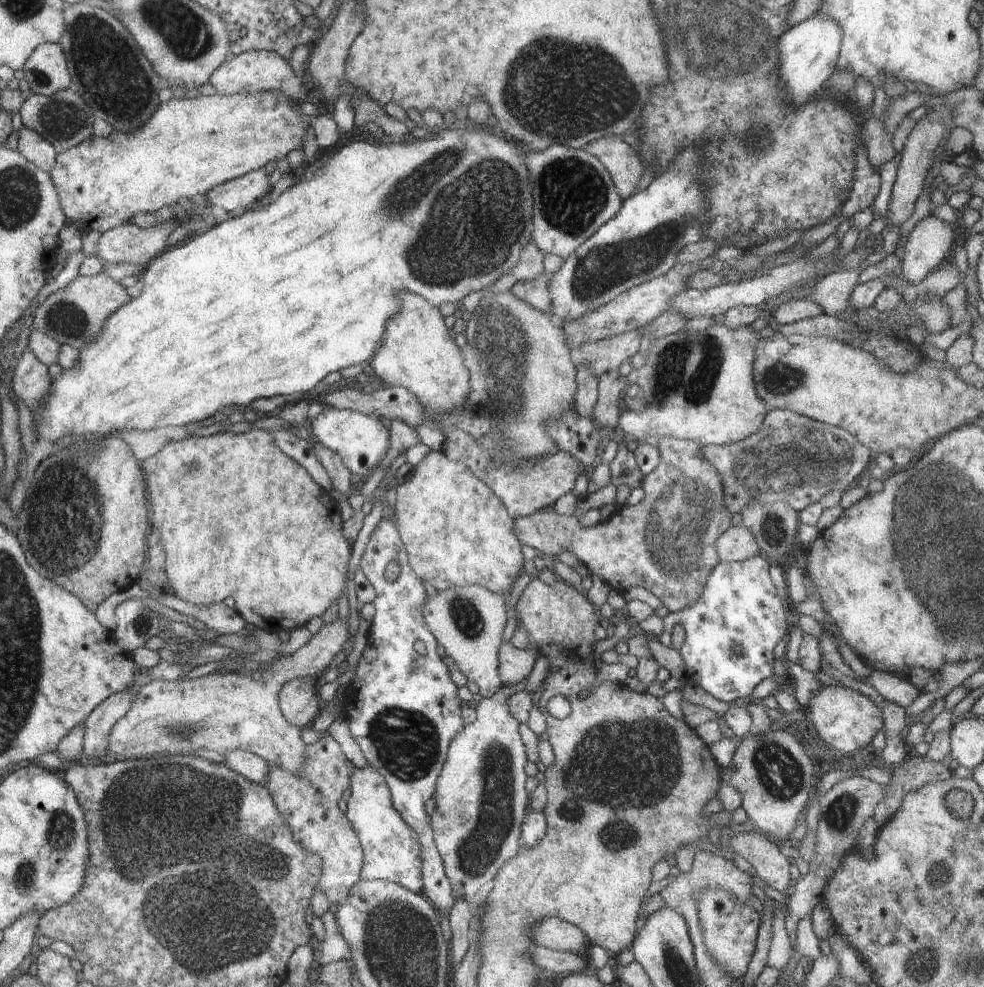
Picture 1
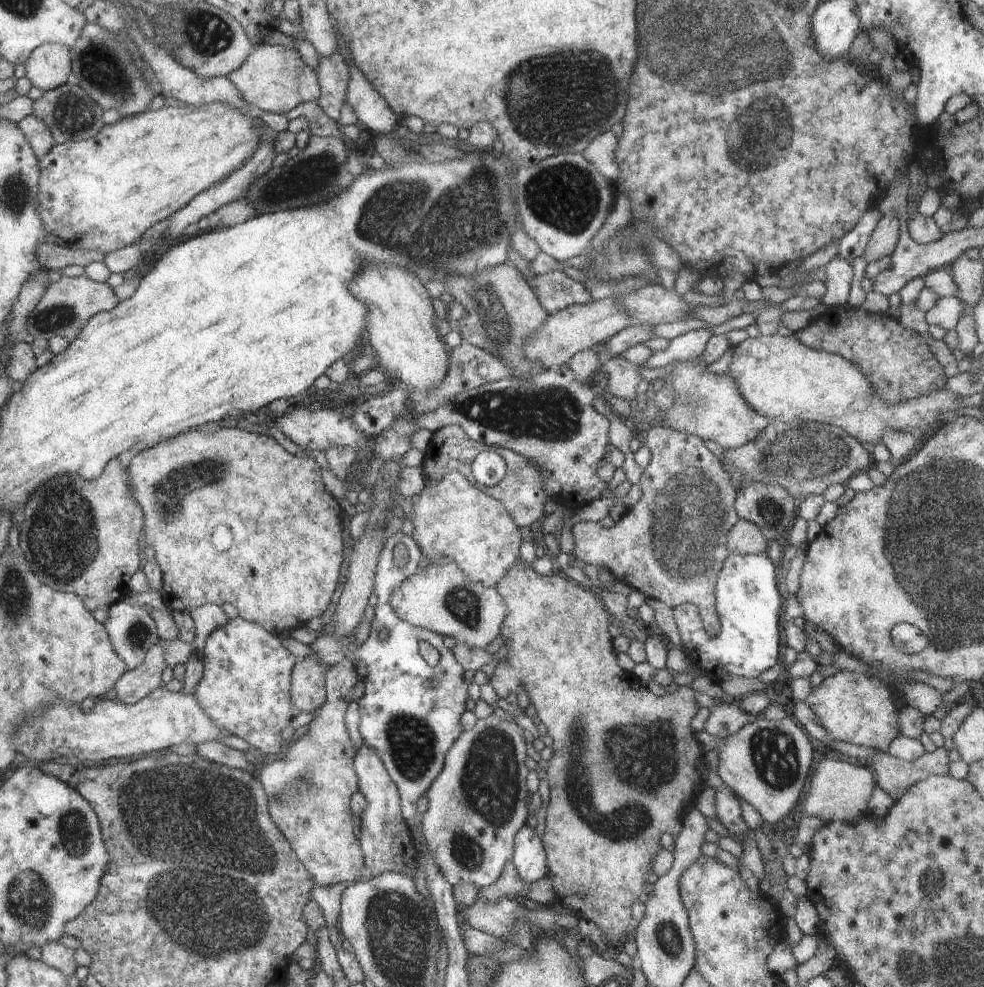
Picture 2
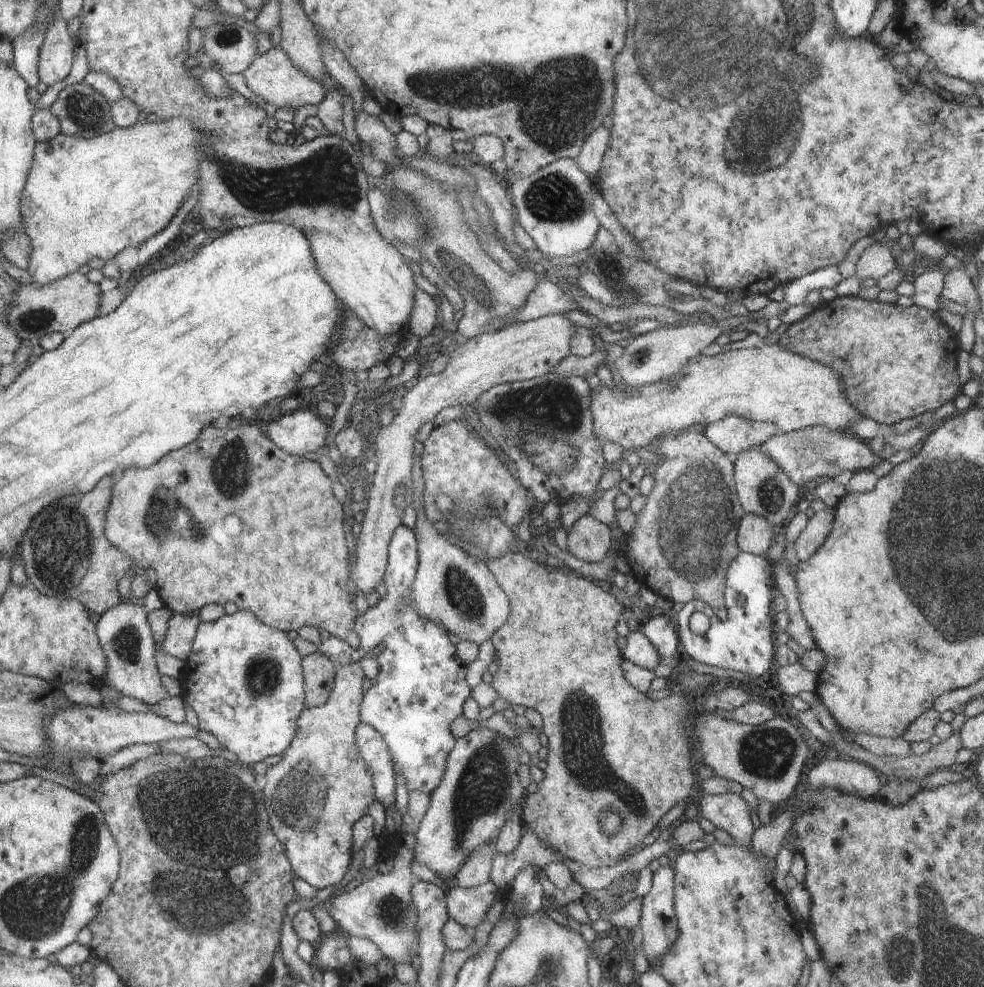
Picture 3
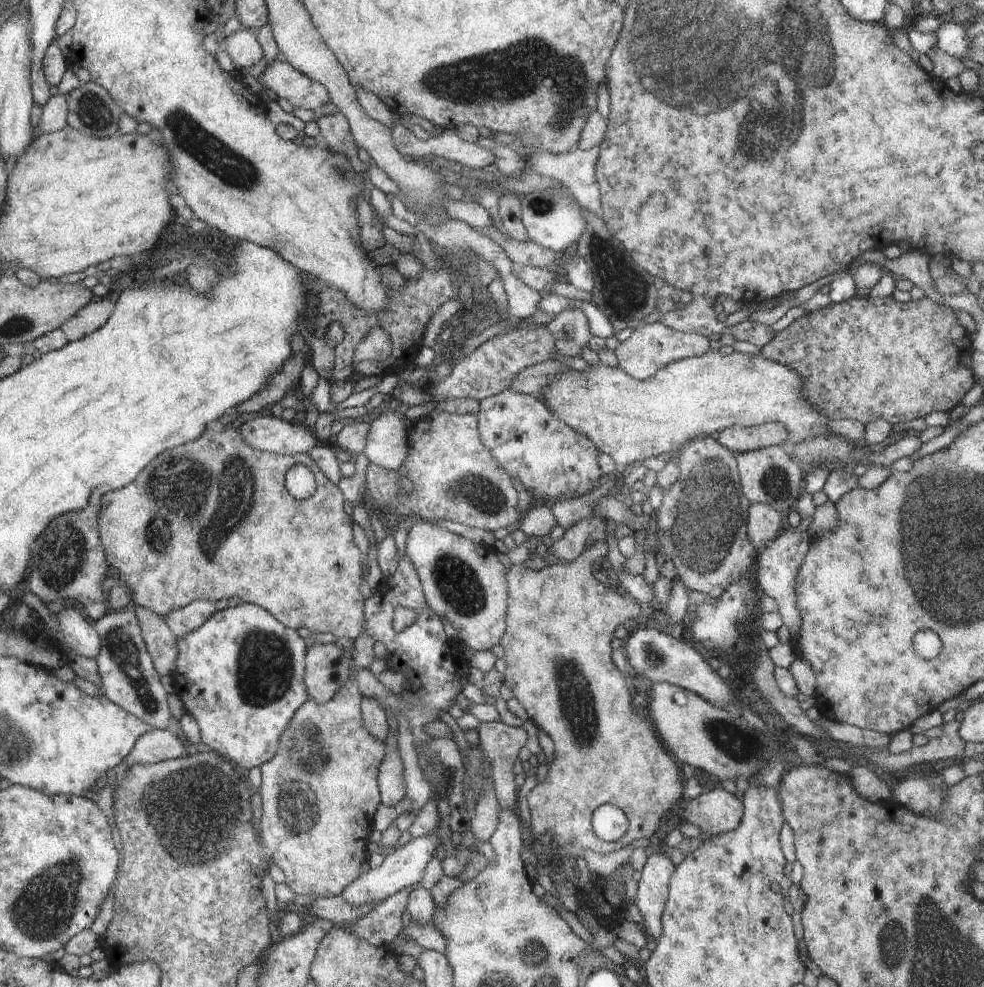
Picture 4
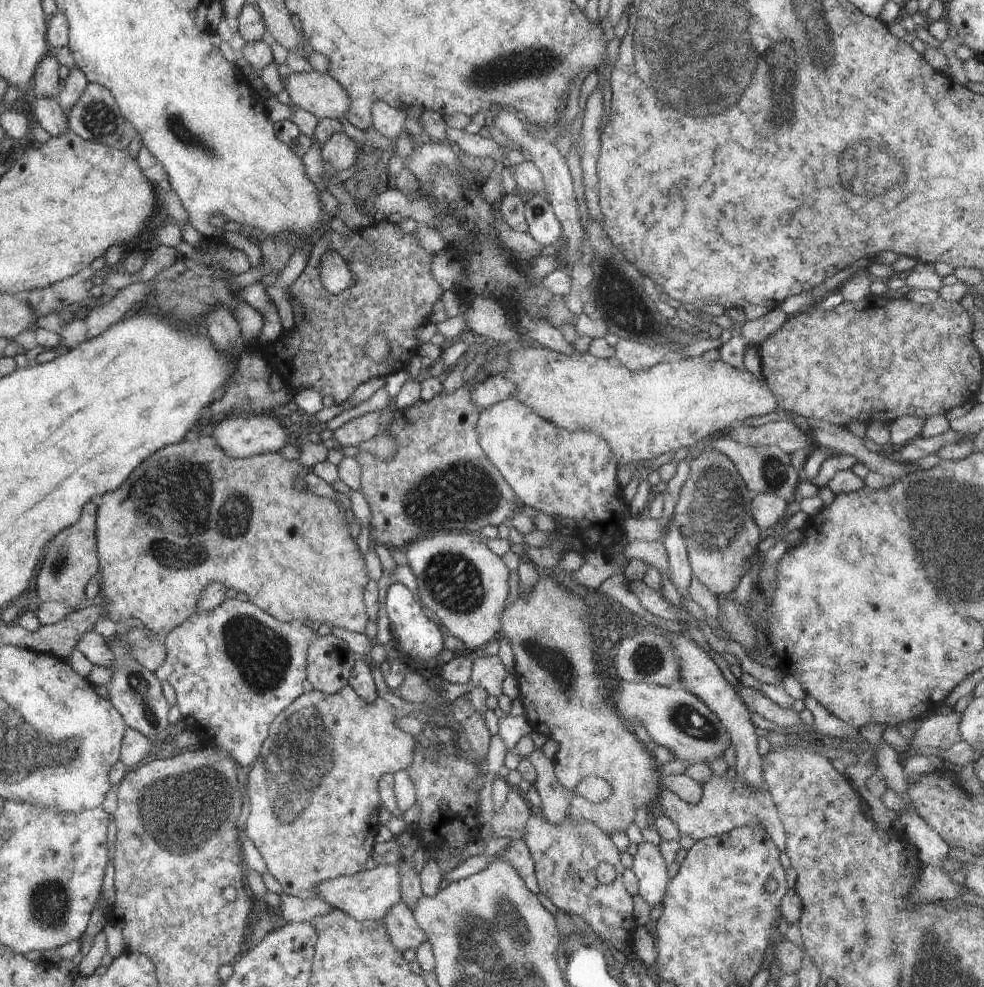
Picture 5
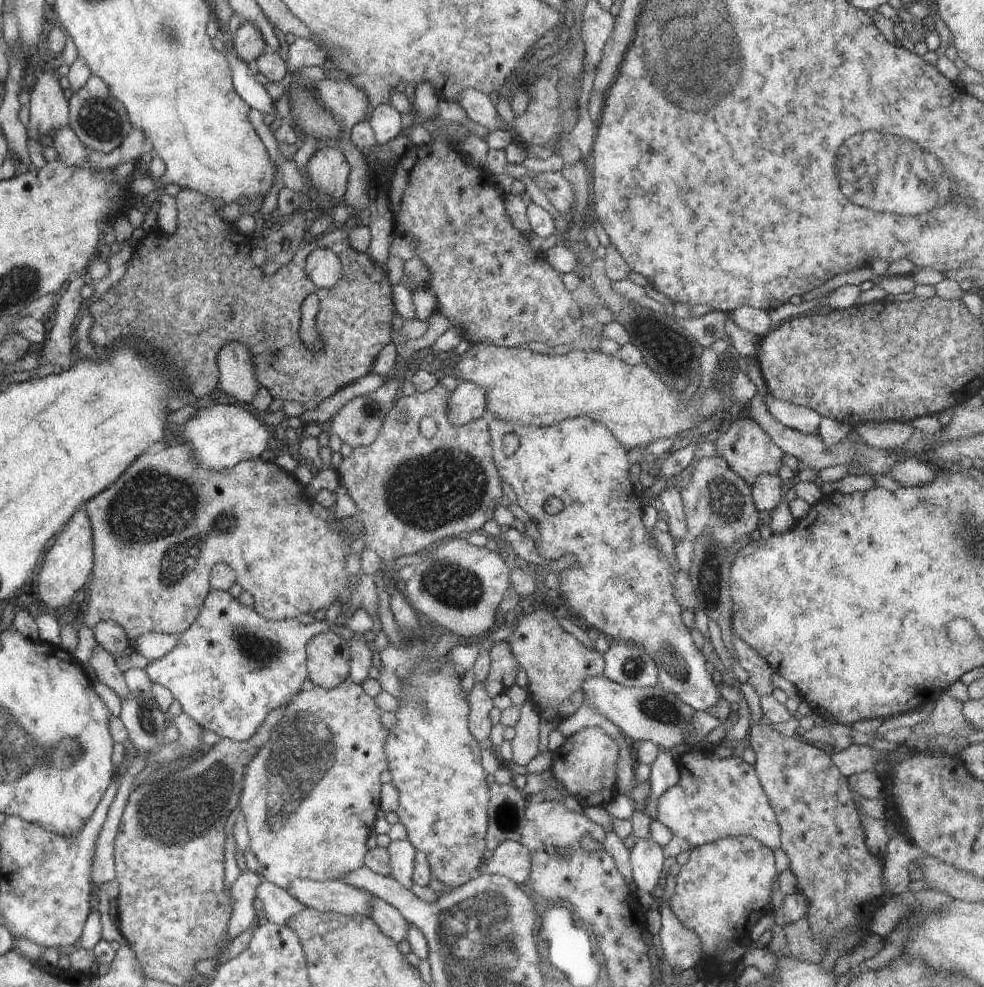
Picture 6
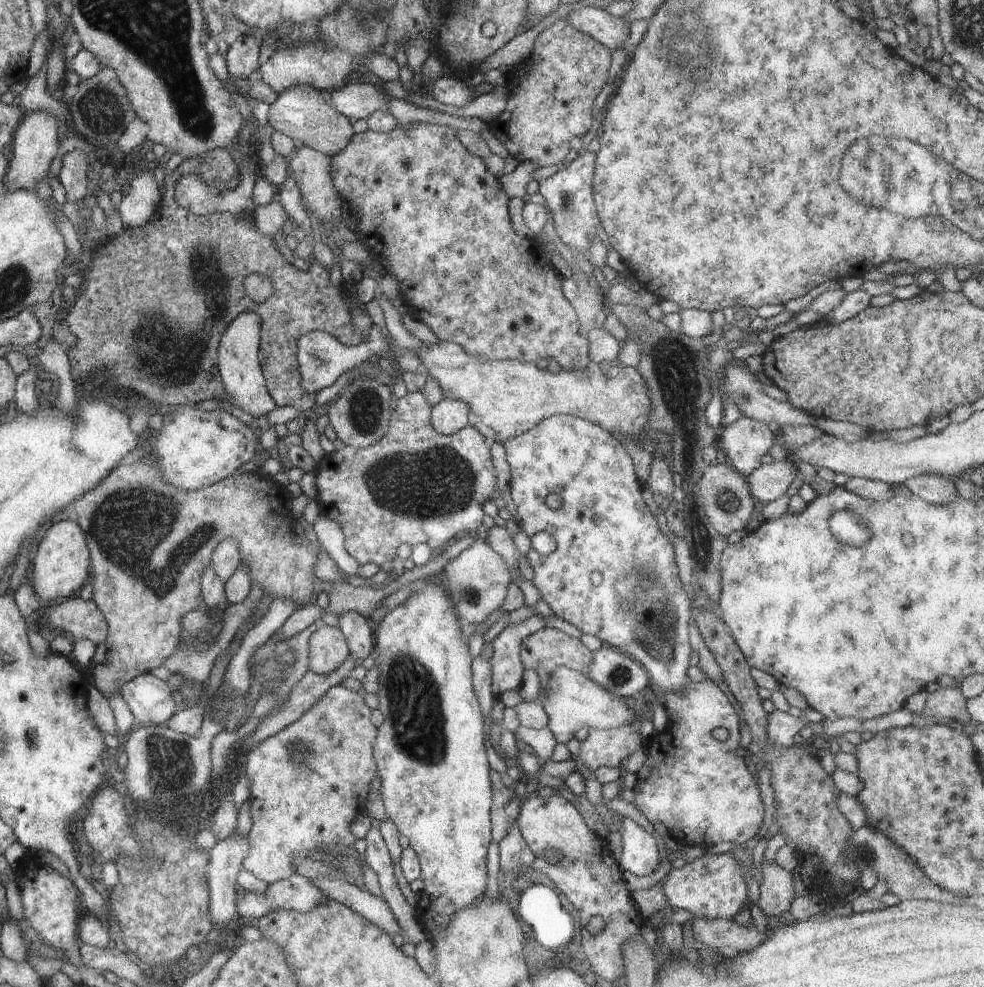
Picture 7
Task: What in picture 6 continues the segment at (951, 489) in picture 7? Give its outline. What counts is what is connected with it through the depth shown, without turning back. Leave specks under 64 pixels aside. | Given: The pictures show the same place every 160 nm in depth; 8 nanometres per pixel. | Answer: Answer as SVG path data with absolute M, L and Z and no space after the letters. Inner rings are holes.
M908 458L899 461L891 470L890 476L895 478L902 487L921 487L933 483L937 479L938 467L928 460Z

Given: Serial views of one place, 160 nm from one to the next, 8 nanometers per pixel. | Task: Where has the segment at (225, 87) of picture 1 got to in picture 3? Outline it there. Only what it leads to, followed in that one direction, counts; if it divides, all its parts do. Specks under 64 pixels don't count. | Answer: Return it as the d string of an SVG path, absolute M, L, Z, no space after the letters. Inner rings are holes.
M281 46L272 47L266 54L257 56L243 72L243 76L247 86L254 94L264 98L266 102L274 104L276 108L289 106L297 109L300 106L308 106L308 104L316 106L326 96L326 90L322 84L298 70L290 62Z

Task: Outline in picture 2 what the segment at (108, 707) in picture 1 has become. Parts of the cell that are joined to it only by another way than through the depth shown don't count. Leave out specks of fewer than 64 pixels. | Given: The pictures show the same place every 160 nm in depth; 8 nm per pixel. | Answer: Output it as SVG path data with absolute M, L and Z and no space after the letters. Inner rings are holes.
M157 642L152 645L142 664L134 670L126 671L116 681L113 694L110 696L113 700L133 705L163 685L161 674L167 664L164 660L164 648L162 646L162 643Z

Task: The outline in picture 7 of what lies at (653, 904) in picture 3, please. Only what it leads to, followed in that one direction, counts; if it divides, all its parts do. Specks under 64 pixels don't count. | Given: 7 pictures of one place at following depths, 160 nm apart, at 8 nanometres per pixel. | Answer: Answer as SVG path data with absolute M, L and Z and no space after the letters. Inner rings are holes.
M624 818L622 824L622 855L617 859L619 868L636 876L652 874L661 859L656 839L632 819Z

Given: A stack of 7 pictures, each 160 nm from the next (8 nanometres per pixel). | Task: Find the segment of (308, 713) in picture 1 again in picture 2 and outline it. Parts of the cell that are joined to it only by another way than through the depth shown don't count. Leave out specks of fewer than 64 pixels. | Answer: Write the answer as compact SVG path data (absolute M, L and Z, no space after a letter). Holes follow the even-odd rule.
M311 657L296 660L290 698L300 712L317 711L326 702L325 672L326 668Z

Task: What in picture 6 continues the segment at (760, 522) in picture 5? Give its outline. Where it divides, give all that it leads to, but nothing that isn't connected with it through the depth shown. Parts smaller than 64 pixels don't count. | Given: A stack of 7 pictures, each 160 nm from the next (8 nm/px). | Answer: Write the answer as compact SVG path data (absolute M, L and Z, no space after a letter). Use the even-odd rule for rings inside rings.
M759 474L751 486L751 495L756 508L772 512L784 499L786 486L778 475Z

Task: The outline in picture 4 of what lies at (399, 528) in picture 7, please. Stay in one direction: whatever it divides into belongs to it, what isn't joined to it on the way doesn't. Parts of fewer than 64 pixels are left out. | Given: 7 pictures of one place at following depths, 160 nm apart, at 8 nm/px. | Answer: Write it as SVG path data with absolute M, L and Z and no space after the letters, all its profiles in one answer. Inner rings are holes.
M442 411L436 416L415 419L408 430L408 454L400 473L371 464L367 467L366 493L374 499L386 527L393 530L400 525L401 521L410 523L418 519L439 523L451 520L472 528L494 532L499 527L510 529L512 525L519 524L522 514L518 507L518 492L514 489L511 476L498 466L492 453L480 440L476 414ZM400 474L408 478L408 482L412 484L412 493L409 495L404 494L400 484L396 482Z

